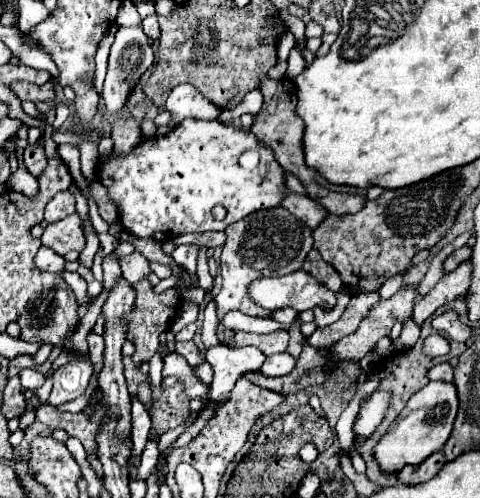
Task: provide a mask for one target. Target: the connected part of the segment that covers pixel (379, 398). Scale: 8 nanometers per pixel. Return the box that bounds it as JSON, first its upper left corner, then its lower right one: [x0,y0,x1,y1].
[352,390,392,448]

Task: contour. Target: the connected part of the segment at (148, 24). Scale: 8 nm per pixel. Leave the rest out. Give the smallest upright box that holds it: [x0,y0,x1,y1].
[142,13,160,40]

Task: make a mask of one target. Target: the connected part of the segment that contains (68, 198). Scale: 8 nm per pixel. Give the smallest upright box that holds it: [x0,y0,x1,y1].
[44,190,74,222]

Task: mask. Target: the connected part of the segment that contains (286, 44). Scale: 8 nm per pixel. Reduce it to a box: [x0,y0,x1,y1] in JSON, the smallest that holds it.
[278,26,294,60]

